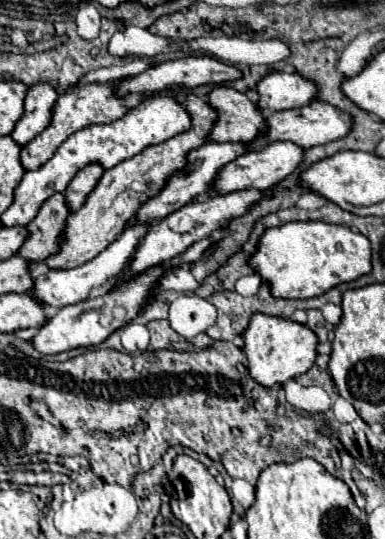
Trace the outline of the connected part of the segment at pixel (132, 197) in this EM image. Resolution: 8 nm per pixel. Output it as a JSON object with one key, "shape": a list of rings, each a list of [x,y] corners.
{"shape":[[[188,94],[184,100],[180,100],[184,110],[190,116],[190,130],[180,132],[178,136],[172,136],[170,140],[164,140],[162,144],[146,146],[136,156],[122,160],[114,168],[108,168],[104,172],[100,182],[96,184],[94,192],[88,196],[86,204],[68,216],[66,226],[62,230],[58,252],[42,260],[48,268],[76,268],[88,260],[92,260],[98,252],[102,252],[132,220],[134,212],[138,210],[138,204],[146,202],[150,196],[158,194],[162,186],[166,184],[168,176],[176,170],[182,170],[186,164],[186,152],[192,148],[198,148],[198,144],[204,144],[208,140],[208,132],[216,120],[216,112],[206,104],[206,100]]]}

